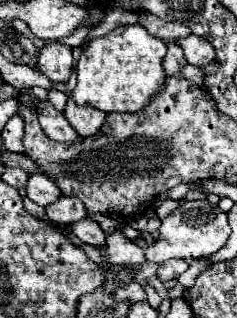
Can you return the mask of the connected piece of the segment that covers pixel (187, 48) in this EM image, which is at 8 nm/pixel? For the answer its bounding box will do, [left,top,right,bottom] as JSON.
[175,35,215,67]

